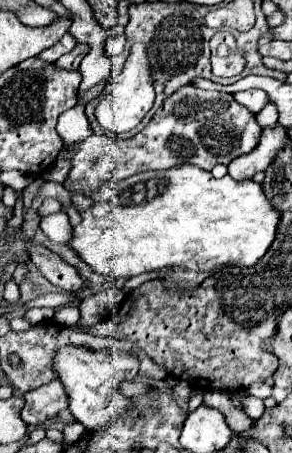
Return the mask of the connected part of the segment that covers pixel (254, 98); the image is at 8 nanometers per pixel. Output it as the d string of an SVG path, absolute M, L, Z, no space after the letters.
M261 89L239 91L239 93L235 93L235 101L249 107L249 111L253 111L253 113L259 113L263 109L263 105L267 103L267 93L263 93Z

